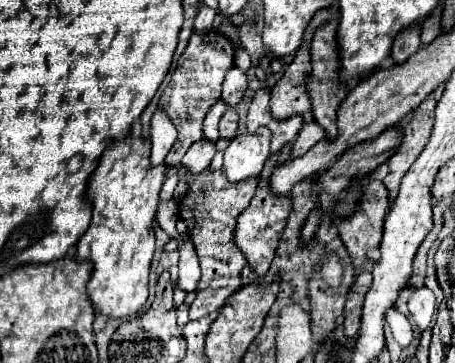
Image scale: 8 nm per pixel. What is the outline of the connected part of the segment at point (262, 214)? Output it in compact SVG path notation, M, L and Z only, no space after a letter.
M291 145L283 147L283 151L279 151L277 155L271 155L259 175L259 187L255 191L255 197L251 199L249 207L239 215L237 223L235 223L235 245L243 251L249 267L253 269L253 273L263 279L269 265L271 265L271 259L275 255L275 249L277 249L277 243L281 239L281 233L285 229L285 221L289 216L289 211L291 211L291 199L289 197L275 197L269 193L269 175L273 171L273 167L277 163L283 163L285 157L289 157L291 153Z

